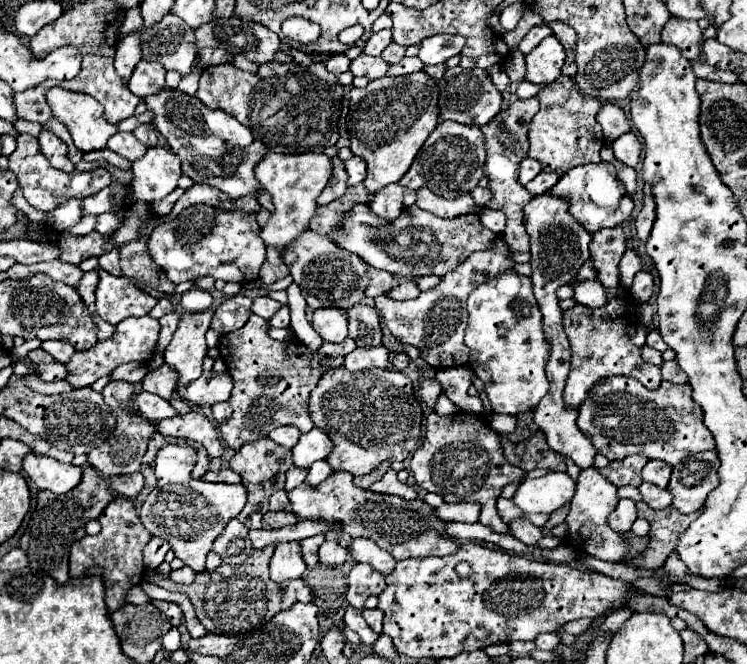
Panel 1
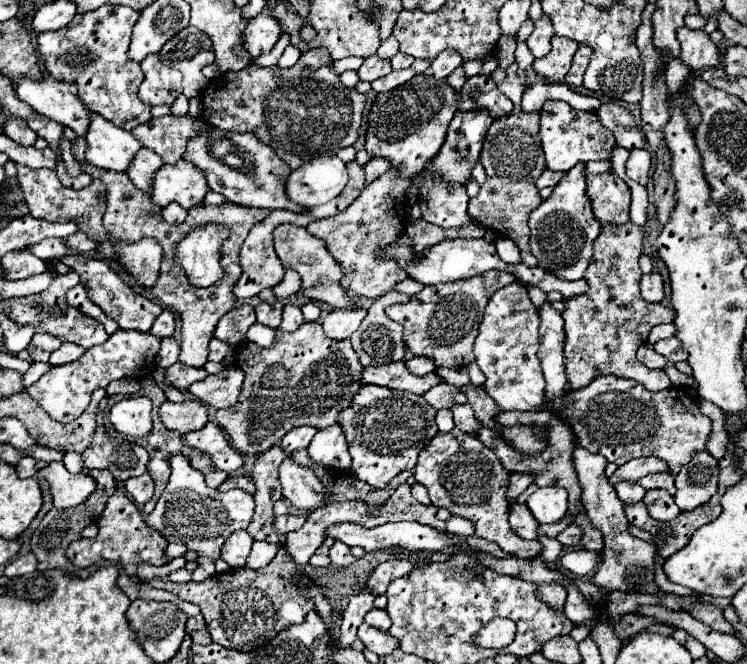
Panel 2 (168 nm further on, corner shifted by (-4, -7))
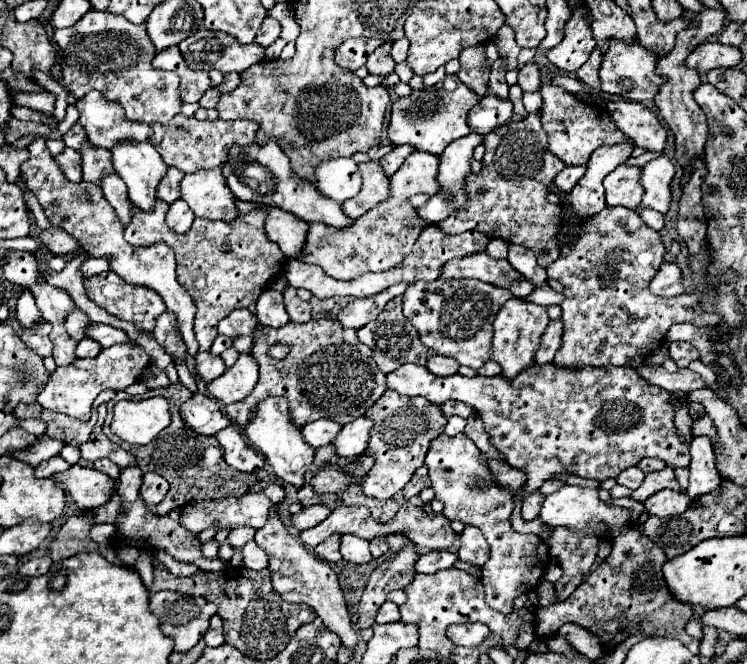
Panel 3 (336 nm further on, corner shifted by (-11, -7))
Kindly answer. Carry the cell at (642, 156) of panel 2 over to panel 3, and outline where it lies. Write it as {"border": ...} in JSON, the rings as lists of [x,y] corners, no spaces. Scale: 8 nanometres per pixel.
{"border":[[[666,155],[644,165],[640,181],[642,181],[646,193],[644,193],[644,199],[635,211],[640,213],[648,207],[648,209],[666,213],[670,209],[670,203],[672,203],[670,183],[672,183],[674,175],[676,175],[676,167]]]}

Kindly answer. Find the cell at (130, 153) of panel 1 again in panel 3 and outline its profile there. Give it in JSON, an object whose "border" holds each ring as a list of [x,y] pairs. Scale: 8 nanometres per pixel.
{"border":[[[170,167],[168,175],[162,179],[160,187],[158,187],[158,199],[166,201],[166,203],[174,203],[180,199],[180,181],[184,179],[184,171]]]}

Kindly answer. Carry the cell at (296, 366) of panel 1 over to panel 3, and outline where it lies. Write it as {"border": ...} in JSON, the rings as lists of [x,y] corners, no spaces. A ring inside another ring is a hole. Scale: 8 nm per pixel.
{"border":[[[310,319],[308,323],[290,321],[280,329],[258,325],[250,337],[252,355],[260,365],[260,379],[246,399],[226,405],[226,415],[240,429],[244,429],[244,423],[252,417],[256,403],[266,397],[286,397],[290,401],[292,421],[298,427],[320,417],[346,425],[362,417],[388,389],[386,375],[372,359],[372,349],[358,341],[354,329],[344,329],[336,319]],[[272,343],[288,343],[292,347],[288,359],[274,361],[268,357],[268,347]]]}

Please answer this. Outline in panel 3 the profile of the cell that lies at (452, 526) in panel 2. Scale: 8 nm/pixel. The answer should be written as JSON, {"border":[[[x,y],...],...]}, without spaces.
{"border":[[[466,527],[464,533],[460,535],[460,543],[462,545],[460,545],[458,557],[462,561],[482,567],[490,559],[490,547],[488,547],[484,535],[480,535],[480,531],[476,531],[476,527]]]}

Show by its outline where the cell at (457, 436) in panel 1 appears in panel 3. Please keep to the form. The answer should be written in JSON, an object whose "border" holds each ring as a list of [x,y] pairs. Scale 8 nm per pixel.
{"border":[[[464,433],[454,437],[440,435],[430,443],[426,453],[426,467],[432,481],[432,489],[436,499],[444,503],[444,517],[448,521],[462,521],[464,525],[478,527],[486,541],[490,543],[490,559],[482,571],[482,583],[486,591],[486,603],[500,611],[502,615],[510,615],[514,597],[534,591],[540,585],[546,563],[550,561],[548,545],[544,539],[536,535],[516,533],[510,525],[510,515],[514,509],[514,501],[510,491],[496,487],[488,467],[480,463],[480,449],[468,439]]]}

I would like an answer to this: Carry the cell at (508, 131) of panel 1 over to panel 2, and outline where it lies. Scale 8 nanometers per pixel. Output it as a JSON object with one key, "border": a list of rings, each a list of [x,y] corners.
{"border":[[[519,111],[493,121],[481,151],[481,165],[485,167],[487,183],[481,187],[475,199],[469,199],[469,213],[473,213],[473,219],[481,223],[481,227],[495,229],[499,237],[515,241],[515,245],[521,251],[521,261],[529,267],[537,267],[537,259],[531,255],[529,249],[527,219],[529,213],[537,209],[541,203],[535,179],[545,169],[545,157],[537,135],[539,119],[539,113]]]}

